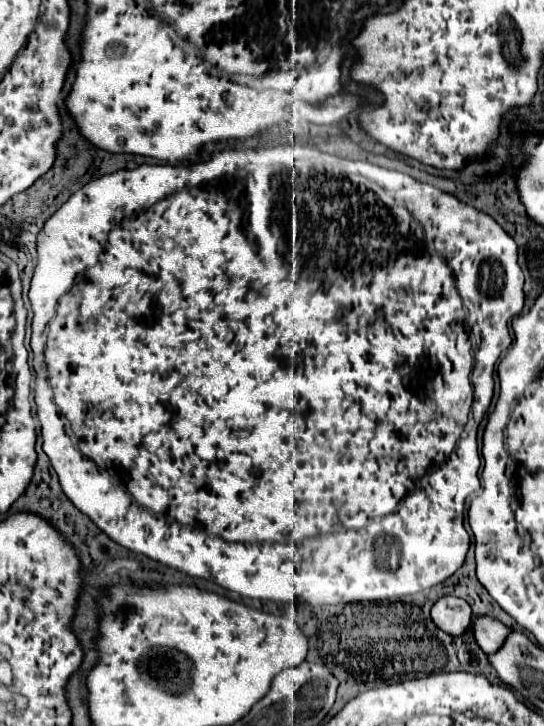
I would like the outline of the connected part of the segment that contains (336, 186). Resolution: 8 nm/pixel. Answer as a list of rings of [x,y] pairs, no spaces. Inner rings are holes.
[[[285,146],[265,148],[265,152],[263,150],[261,152],[225,150],[225,152],[215,152],[211,156],[211,160],[207,160],[207,162],[197,162],[191,166],[143,164],[133,170],[119,170],[115,174],[105,174],[105,176],[85,184],[45,222],[43,230],[37,234],[37,258],[39,260],[37,260],[33,280],[31,280],[29,302],[31,302],[33,314],[35,314],[33,316],[31,348],[33,348],[33,370],[35,370],[35,402],[37,402],[37,416],[41,422],[43,452],[49,456],[49,460],[59,476],[61,488],[69,496],[69,500],[83,514],[87,514],[111,540],[115,540],[117,544],[121,544],[123,548],[127,548],[131,552],[143,554],[143,556],[157,560],[165,566],[181,570],[193,578],[213,580],[215,584],[223,586],[229,592],[237,592],[243,598],[259,598],[259,600],[275,600],[275,602],[301,602],[301,604],[309,604],[309,606],[349,604],[349,602],[359,602],[359,600],[387,600],[387,598],[401,598],[401,596],[417,594],[417,592],[423,592],[427,588],[441,584],[443,580],[447,580],[453,572],[457,572],[463,566],[465,554],[469,550],[469,534],[463,528],[465,498],[479,488],[477,474],[479,474],[479,466],[482,463],[479,458],[479,448],[477,448],[477,426],[479,426],[479,422],[481,422],[481,418],[493,398],[495,362],[499,360],[501,352],[505,352],[513,342],[513,338],[509,334],[509,320],[515,318],[523,310],[523,300],[525,300],[523,272],[517,264],[517,244],[489,214],[457,200],[453,194],[447,194],[439,188],[423,184],[403,172],[381,168],[381,166],[375,166],[369,162],[341,160],[341,158],[329,156],[329,154],[325,154],[325,162],[313,162],[313,158],[305,158],[305,154],[293,154],[293,150],[285,150]],[[249,162],[269,162],[269,166],[261,166],[261,170],[249,170]],[[257,174],[261,174],[261,186],[265,186],[265,202],[269,202],[269,210],[257,210]],[[471,406],[473,406],[475,426],[463,434],[463,430],[469,422]]]

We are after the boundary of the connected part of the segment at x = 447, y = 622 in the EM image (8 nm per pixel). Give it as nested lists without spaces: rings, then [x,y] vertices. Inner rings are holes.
[[[455,596],[439,598],[431,608],[433,624],[451,636],[463,634],[469,628],[471,616],[473,616],[473,612],[471,612],[469,604]]]

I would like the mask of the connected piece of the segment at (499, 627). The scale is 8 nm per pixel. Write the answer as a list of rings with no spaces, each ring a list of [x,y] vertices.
[[[473,616],[471,632],[475,636],[477,646],[481,646],[481,650],[485,654],[493,654],[497,650],[497,646],[501,646],[503,640],[507,638],[509,628],[495,618],[477,618],[477,616]]]

